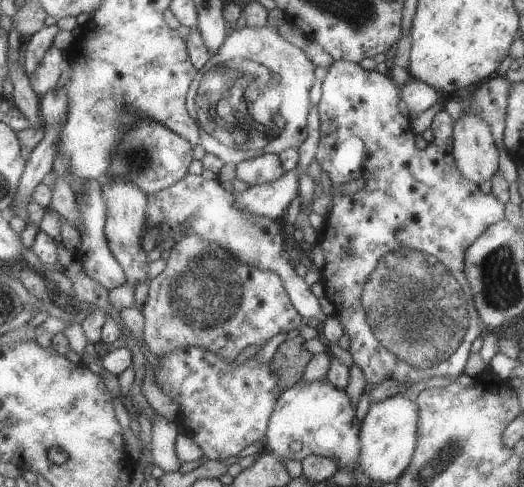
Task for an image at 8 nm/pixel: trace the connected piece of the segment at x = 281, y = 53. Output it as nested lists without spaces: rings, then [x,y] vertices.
[[[229,27],[226,37],[213,54],[213,62],[196,71],[185,94],[185,109],[201,128],[201,148],[205,153],[220,158],[224,164],[234,165],[259,155],[278,155],[289,147],[297,148],[307,136],[308,92],[314,81],[315,67],[303,50],[283,39],[275,27]]]

